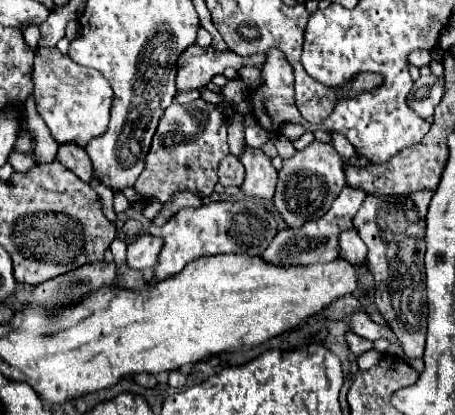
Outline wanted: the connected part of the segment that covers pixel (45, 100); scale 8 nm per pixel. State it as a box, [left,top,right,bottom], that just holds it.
[33,48,113,148]

